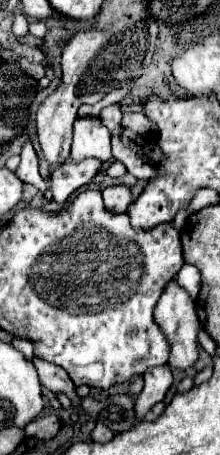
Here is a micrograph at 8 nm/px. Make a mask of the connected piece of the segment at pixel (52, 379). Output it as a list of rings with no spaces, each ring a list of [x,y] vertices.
[[[34,355],[34,367],[38,369],[38,375],[40,375],[40,383],[54,391],[54,393],[64,393],[72,399],[72,405],[78,409],[80,407],[80,397],[76,395],[76,389],[74,389],[74,383],[70,381],[68,373],[62,369],[62,367],[56,367],[54,363],[46,363],[44,359],[36,357]]]

